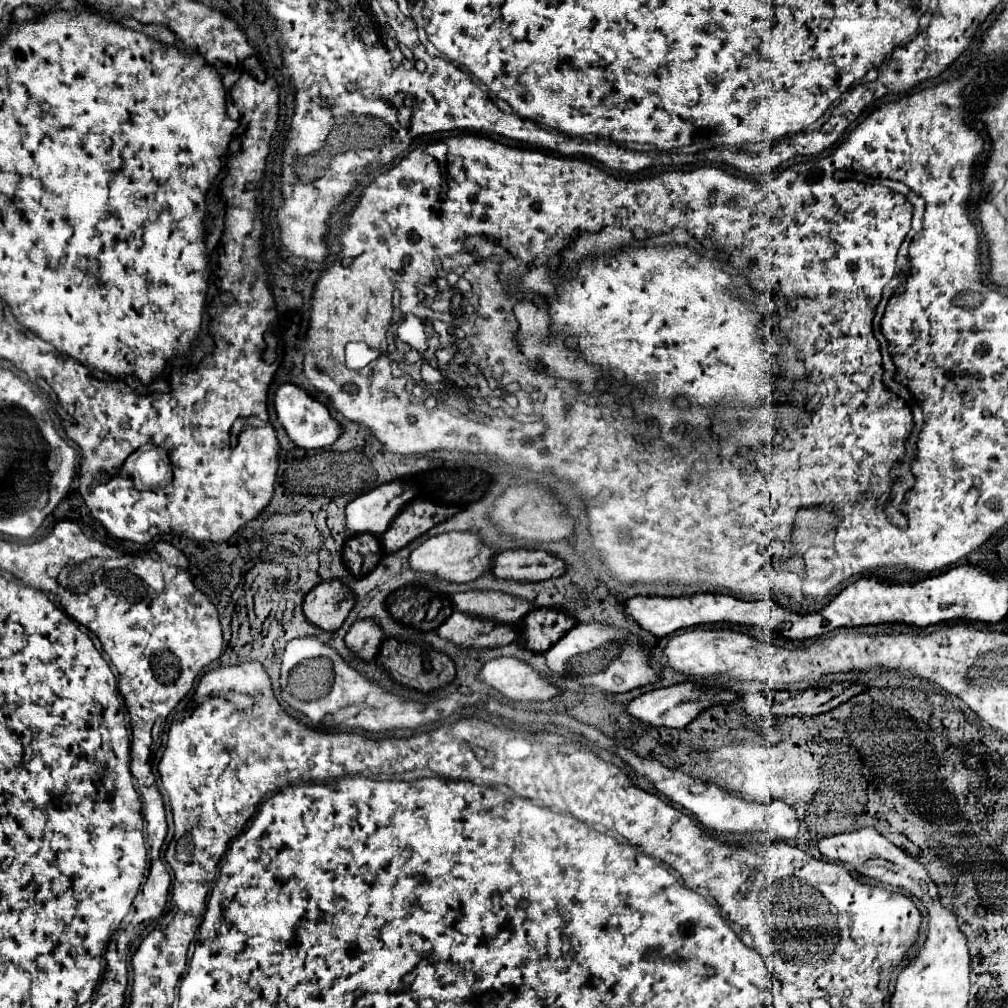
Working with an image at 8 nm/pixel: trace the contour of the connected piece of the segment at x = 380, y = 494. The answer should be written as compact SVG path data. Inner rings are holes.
M390 481L356 497L346 507L350 533L382 535L392 519L402 511L402 507L416 497L416 491L416 485L408 481Z

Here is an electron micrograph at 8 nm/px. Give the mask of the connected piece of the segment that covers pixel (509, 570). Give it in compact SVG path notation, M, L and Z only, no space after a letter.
M510 549L494 557L492 573L500 579L512 581L544 581L560 577L566 571L566 563L546 551L534 549Z

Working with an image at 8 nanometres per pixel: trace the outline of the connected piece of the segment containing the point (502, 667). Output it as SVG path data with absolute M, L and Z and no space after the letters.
M498 657L488 661L478 675L490 687L512 701L548 701L558 695L558 687L542 679L542 675L522 659Z

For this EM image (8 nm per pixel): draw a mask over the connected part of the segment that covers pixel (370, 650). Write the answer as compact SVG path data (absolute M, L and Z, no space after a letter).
M360 619L356 621L348 635L346 635L346 645L362 659L374 659L376 653L380 651L382 643L382 627L374 619Z

